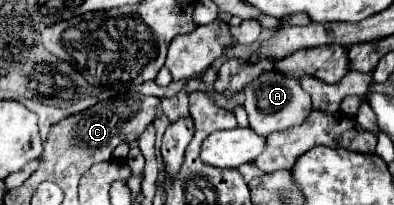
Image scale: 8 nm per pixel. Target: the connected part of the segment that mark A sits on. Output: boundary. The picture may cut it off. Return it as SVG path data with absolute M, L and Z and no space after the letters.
M270 69L270 71L262 73L258 79L254 79L252 83L248 83L246 89L244 89L244 95L246 95L244 109L248 113L250 127L258 135L264 135L264 137L270 135L270 133L284 131L284 129L300 125L308 117L308 113L312 109L310 95L302 89L300 81L290 77L290 75L278 73L276 69Z

